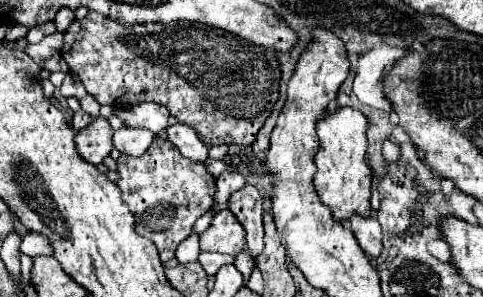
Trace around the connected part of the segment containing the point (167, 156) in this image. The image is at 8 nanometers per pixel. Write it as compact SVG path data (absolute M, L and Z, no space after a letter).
M154 140L144 156L132 158L122 154L118 160L116 186L122 190L122 200L136 216L136 230L148 236L160 254L160 262L166 264L176 254L178 244L190 236L194 222L214 204L214 176L202 162L182 158L178 148L168 140Z

